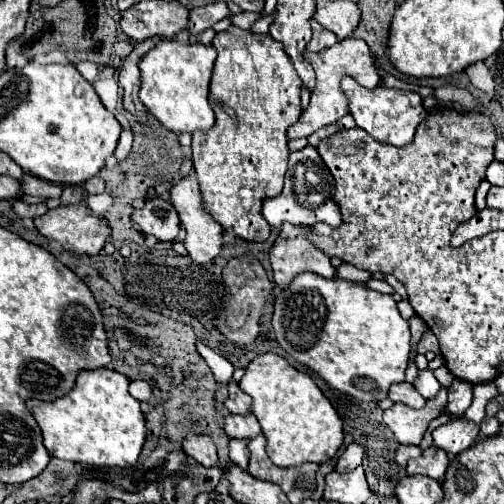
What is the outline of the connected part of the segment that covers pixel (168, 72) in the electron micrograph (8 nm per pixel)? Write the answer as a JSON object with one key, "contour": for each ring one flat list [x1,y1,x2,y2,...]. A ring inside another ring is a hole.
{"contour":[[161,39,139,63,141,89,139,99,147,111,167,129,175,133,207,131,215,125,215,111,209,103,209,83,217,51,211,45,179,43]]}

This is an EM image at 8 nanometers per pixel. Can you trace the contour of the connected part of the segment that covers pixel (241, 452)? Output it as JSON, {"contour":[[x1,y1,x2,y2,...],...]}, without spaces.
{"contour":[[231,439,229,441,229,457,243,469,247,467,247,461,249,461,249,449,247,449,249,441,251,439]]}

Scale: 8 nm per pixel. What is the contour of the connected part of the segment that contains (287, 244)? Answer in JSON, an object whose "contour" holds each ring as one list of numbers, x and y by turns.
{"contour":[[291,223,281,225,279,237,269,251,273,281,279,287,287,287,299,271,313,271,327,279,335,277,329,257,317,249,305,233,309,233,309,227,293,227]]}

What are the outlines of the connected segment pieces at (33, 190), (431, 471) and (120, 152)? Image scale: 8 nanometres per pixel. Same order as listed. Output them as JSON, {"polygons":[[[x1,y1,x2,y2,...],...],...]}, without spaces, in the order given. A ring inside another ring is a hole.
{"polygons":[[[23,175,23,179,19,181,21,183,21,191,23,195,35,195,35,197,43,197,43,199,49,199,49,197,55,197,59,199,61,197,61,187,55,185,55,183,47,183,35,175]],[[431,445,429,449,425,449,421,453,421,457,407,461,407,475,427,475,441,483,441,479,445,477,447,465,449,465,447,453,435,445]],[[123,129,120,138,115,149,114,155,119,160,122,161,129,155,133,143,132,132,126,129]]]}

